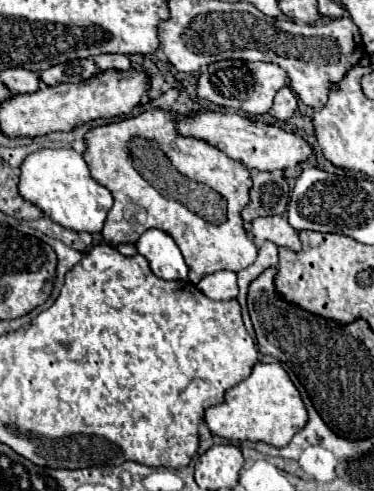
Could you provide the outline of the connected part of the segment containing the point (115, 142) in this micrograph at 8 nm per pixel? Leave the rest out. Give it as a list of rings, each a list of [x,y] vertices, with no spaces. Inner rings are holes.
[[[151,110],[131,120],[93,128],[85,136],[87,154],[83,154],[83,158],[89,164],[91,178],[105,186],[115,200],[101,232],[105,242],[111,246],[135,244],[145,230],[159,228],[175,240],[185,258],[185,264],[189,266],[189,280],[193,284],[199,284],[199,278],[207,274],[219,270],[239,272],[251,266],[257,258],[257,246],[241,226],[241,210],[247,206],[249,200],[251,176],[249,168],[243,168],[243,164],[235,164],[235,160],[231,160],[217,148],[203,144],[201,140],[177,136],[175,120],[179,116],[181,114],[171,114],[167,110]]]

